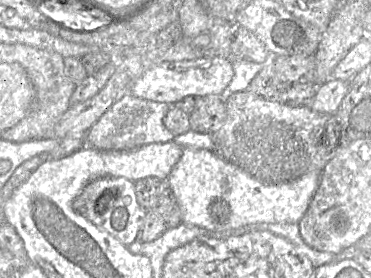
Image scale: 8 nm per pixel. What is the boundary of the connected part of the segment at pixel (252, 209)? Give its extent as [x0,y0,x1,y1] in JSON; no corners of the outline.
[167,148,322,232]

